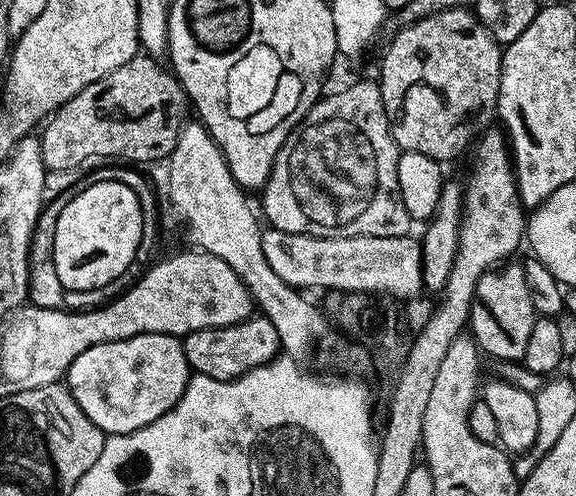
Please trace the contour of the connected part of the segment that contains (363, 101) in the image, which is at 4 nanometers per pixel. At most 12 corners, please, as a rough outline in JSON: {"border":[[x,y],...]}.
{"border":[[380,83],[322,95],[260,193],[268,227],[410,235]]}

